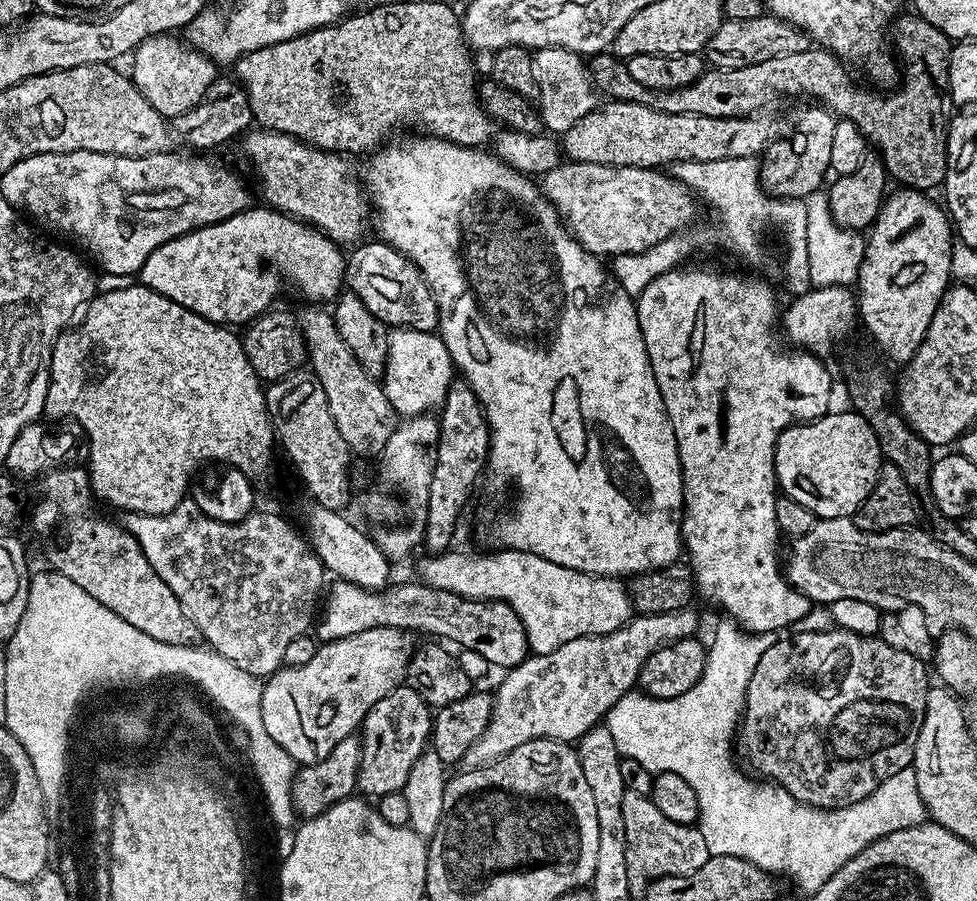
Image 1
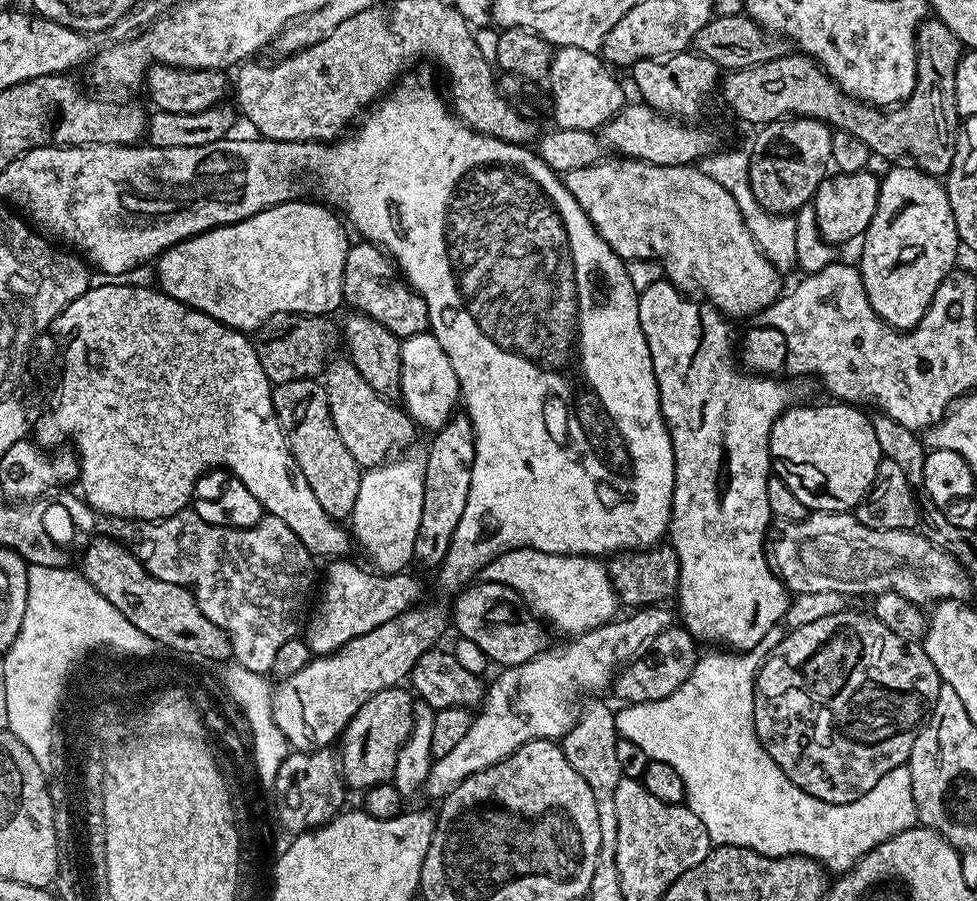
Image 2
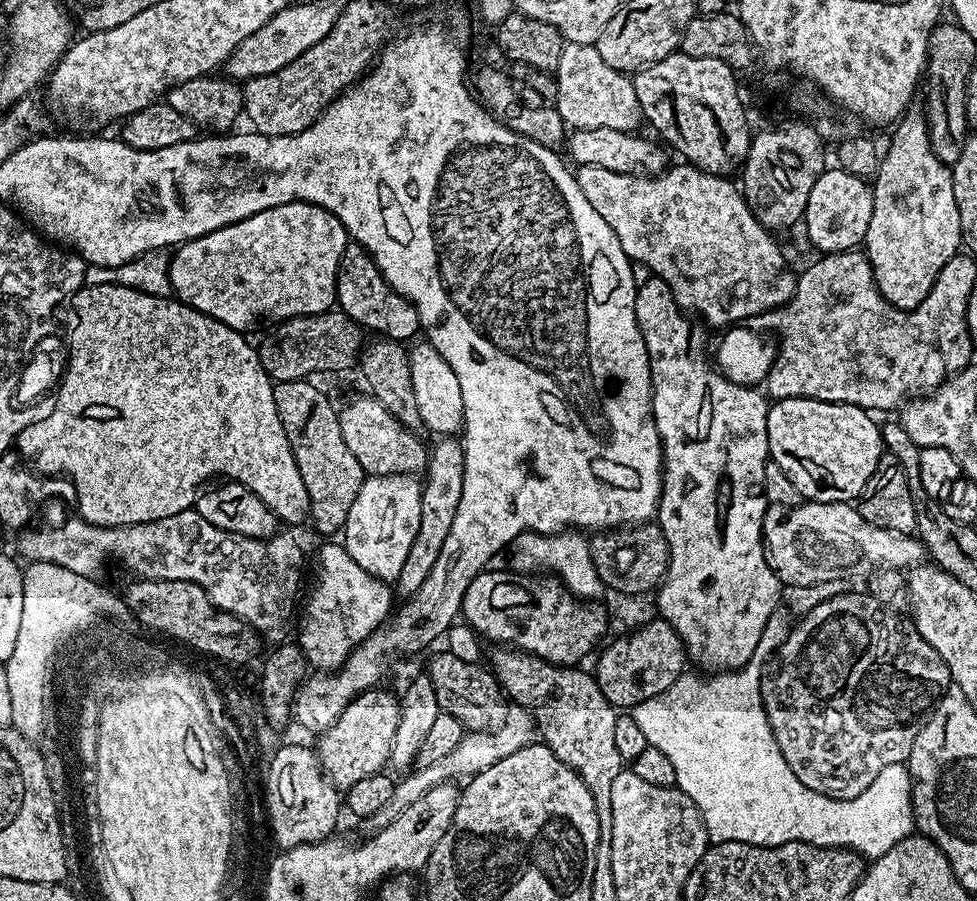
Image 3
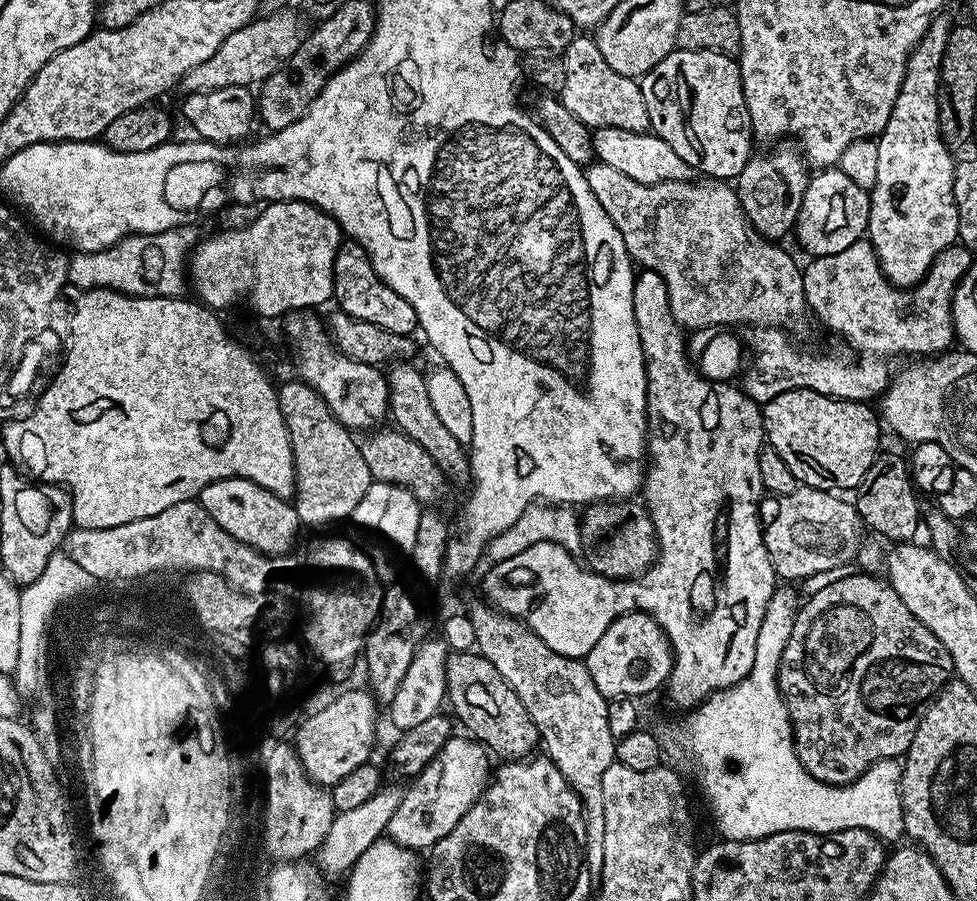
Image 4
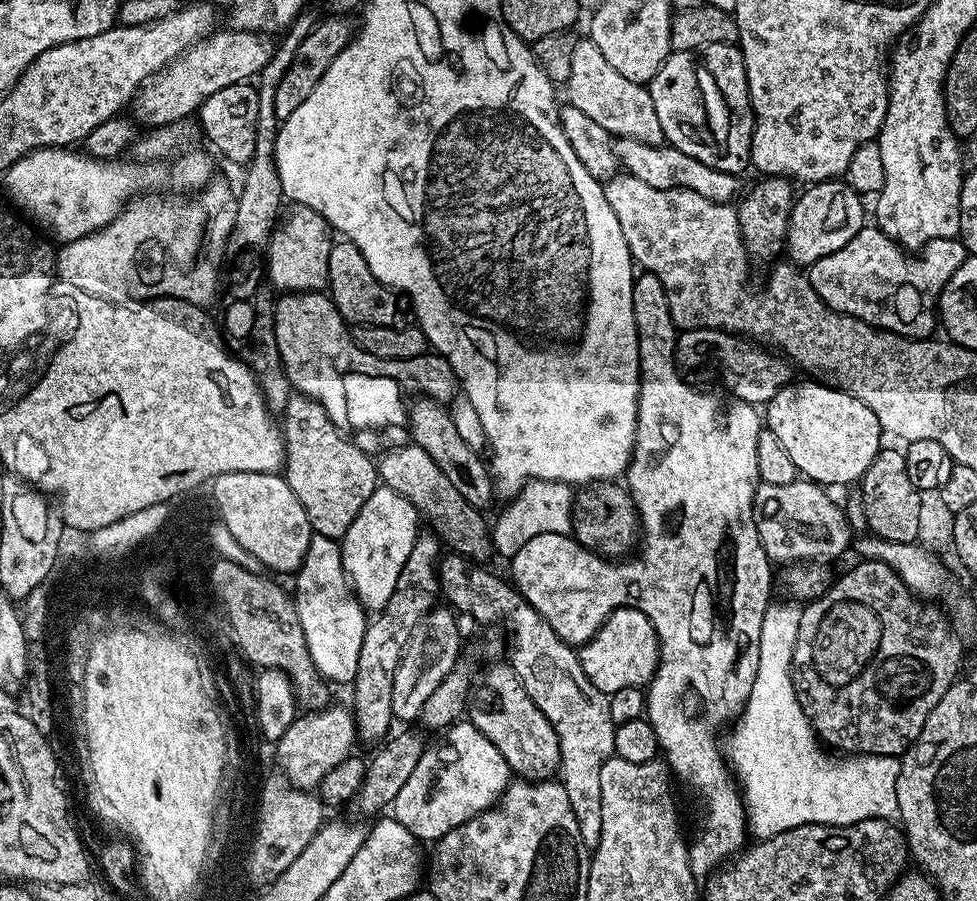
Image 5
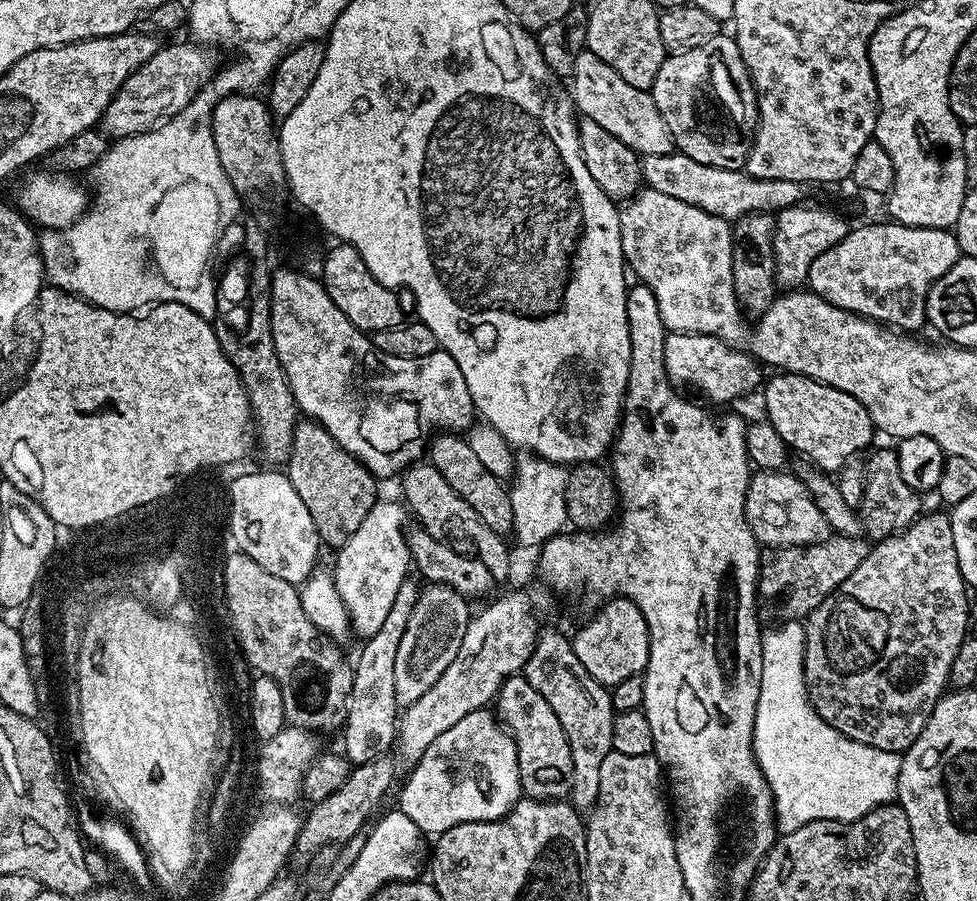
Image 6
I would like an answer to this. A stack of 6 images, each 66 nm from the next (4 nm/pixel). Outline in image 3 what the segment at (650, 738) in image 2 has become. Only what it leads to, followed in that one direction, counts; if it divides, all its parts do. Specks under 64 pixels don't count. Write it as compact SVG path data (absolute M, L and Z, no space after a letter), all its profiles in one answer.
M777 610L770 618L770 622L766 622L766 631L762 634L762 638L750 658L750 662L745 664L744 667L737 668L734 672L696 674L700 676L685 674L679 676L674 682L674 686L670 686L668 692L658 694L654 698L646 698L646 702L642 702L637 708L631 709L630 714L634 718L634 722L638 722L639 728L642 729L642 734L646 738L648 747L662 750L662 754L666 754L666 758L670 758L670 766L674 766L674 774L676 775L675 787L679 788L681 792L685 792L694 802L694 806L698 806L708 831L708 839L712 844L721 844L722 842L733 840L743 844L760 844L764 848L773 848L786 842L806 842L807 844L816 844L819 848L850 848L853 852L858 852L865 858L881 856L886 854L886 850L898 846L898 842L902 842L908 836L913 835L916 828L916 819L912 817L912 776L908 772L907 767L904 764L886 766L886 770L882 770L882 774L878 774L878 778L874 778L874 782L870 782L870 786L866 786L866 790L862 790L862 794L858 794L858 798L835 800L829 796L818 794L806 786L802 786L802 782L798 782L794 770L790 770L786 758L778 750L778 742L774 738L772 727L768 721L768 715L764 709L764 693L762 691L762 681L766 676L766 672L764 673L764 656L770 655L771 652L773 655L780 645L784 643L793 627L793 617L787 611Z

